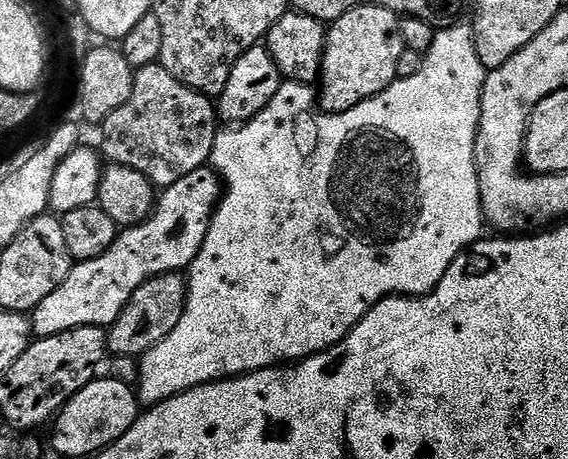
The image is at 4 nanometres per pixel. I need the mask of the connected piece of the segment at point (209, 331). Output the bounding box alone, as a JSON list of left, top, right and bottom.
[136,24,487,408]

